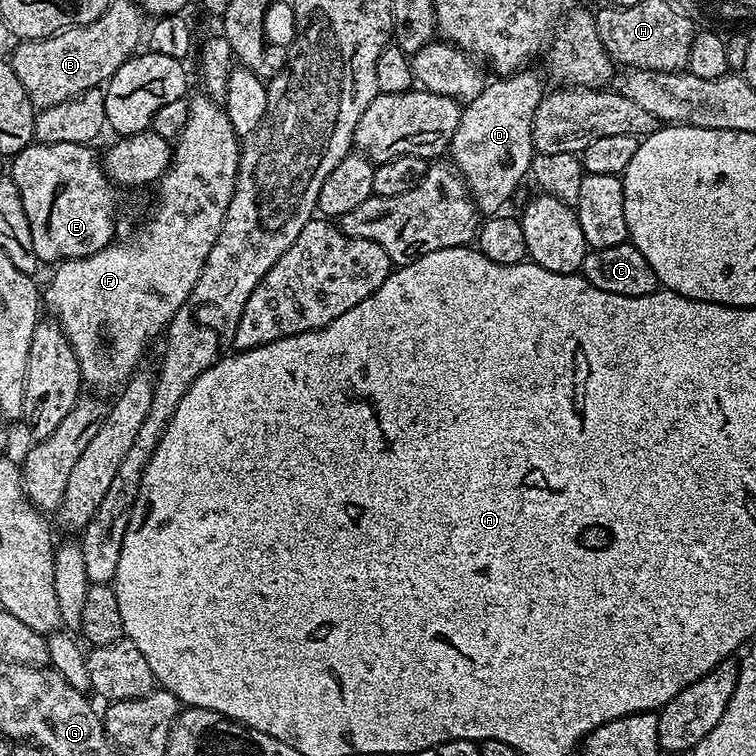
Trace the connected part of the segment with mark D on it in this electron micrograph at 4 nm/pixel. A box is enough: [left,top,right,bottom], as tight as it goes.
[450,70,546,214]

